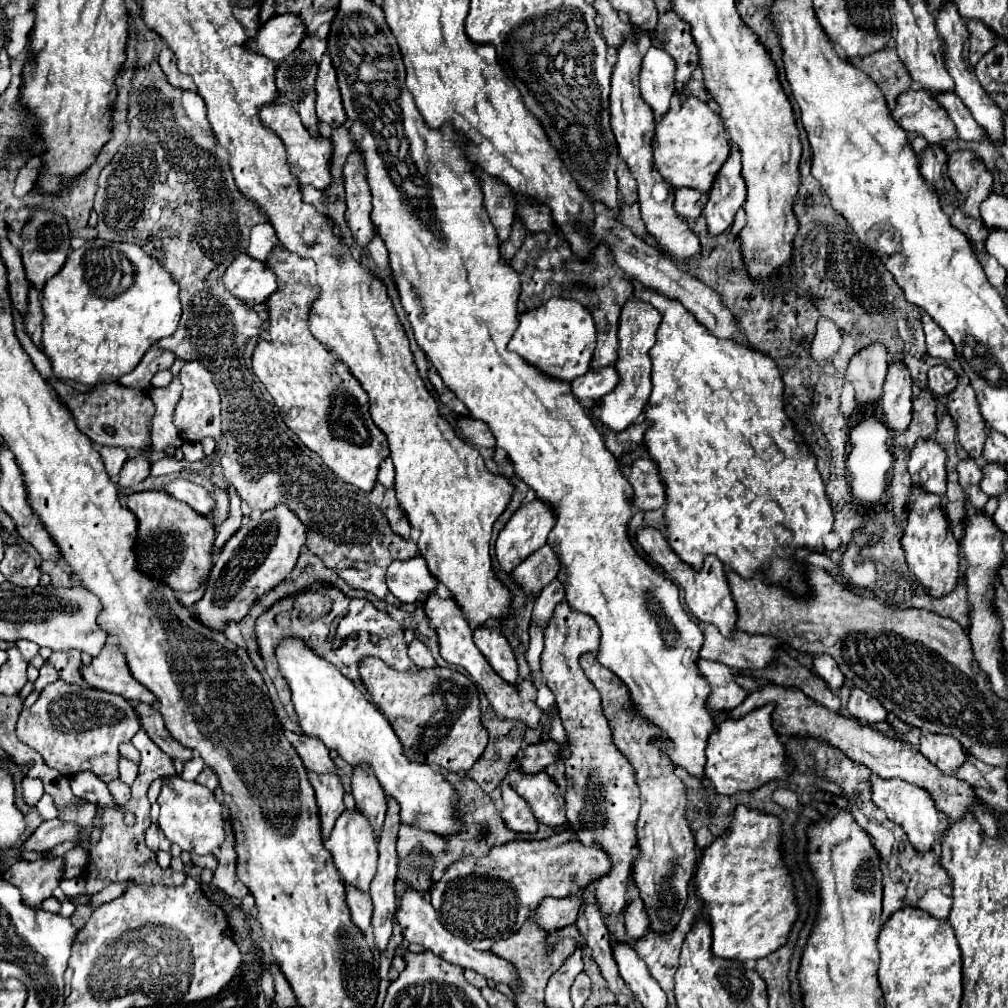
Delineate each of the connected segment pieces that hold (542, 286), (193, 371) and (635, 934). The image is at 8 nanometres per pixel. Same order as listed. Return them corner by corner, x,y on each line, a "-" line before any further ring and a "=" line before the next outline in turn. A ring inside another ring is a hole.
528,234
524,238
522,248
516,252
516,256
510,260
510,266
518,272
522,292
518,298
518,312
534,310
536,306
542,306
550,298
568,298
576,300
582,306
588,308
588,312
594,318
594,324
598,328
598,342
592,358
592,366
612,366
616,362
616,346
618,346
618,316
624,306
624,302
632,296
632,280
624,276
620,268
612,262
612,254
606,246
596,246
588,260
584,258
572,258
570,246
564,236
560,234
-
578,282
592,282
596,286
596,294
592,292
578,292
=
186,362
180,370
180,382
184,386
180,402
174,412
174,426
184,442
202,442
204,438
214,438
216,446
222,444
222,426
220,426
220,396
218,390
204,366
200,362
=
632,900
626,906
624,918
626,918
626,932
634,940
642,938
650,930
650,918
648,918
648,914
646,914
646,910
644,910
640,900

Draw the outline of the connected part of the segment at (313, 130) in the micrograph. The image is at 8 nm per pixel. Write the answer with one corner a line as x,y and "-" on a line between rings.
308,94
308,98
304,98
304,102
298,104
298,114
302,118
302,124
308,126
308,132
312,136
318,136
320,130
318,130
318,118
316,118
316,110
314,110
314,98
316,94

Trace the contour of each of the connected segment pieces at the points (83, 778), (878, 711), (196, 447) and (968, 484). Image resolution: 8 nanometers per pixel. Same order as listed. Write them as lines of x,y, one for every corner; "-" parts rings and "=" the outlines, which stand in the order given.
80,772
80,774
76,774
76,776
70,778
70,786
72,786
74,796
84,798
90,804
96,804
100,808
108,808
108,806
115,809
119,808
116,800
112,798
108,786
102,780
98,780
94,774
=
860,688
852,690
850,700
848,700
848,710
862,724
876,724
876,722
886,720
886,710
880,706
880,702
876,702
876,698
872,698
=
182,444
182,452
184,452
184,460
186,460
186,462
204,460
202,444
=
972,458
960,460
958,474
960,474
960,486
966,494
966,498
970,500
970,504
976,510
984,510
984,504
988,502
988,496
980,490
980,482
982,482
984,474
982,474
982,468
978,466
978,462
972,460

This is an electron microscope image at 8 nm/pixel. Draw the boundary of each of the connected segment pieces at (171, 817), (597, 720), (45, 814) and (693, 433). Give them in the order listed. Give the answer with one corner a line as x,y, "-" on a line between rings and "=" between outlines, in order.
166,776
162,778
162,790
158,796
160,804
160,830
164,836
178,844
182,850
190,854
210,854
224,842
224,816
222,816
222,804
216,802
214,794
198,784
198,782
186,782
180,776
=
564,600
556,606
554,618
544,632
544,652
540,662
542,674
556,698
560,720
568,736
568,758
564,760
568,788
564,794
566,818
570,828
576,830
576,838
580,838
582,844
598,844
610,856
610,872
602,878
596,878
592,886
596,890
600,912
604,912
606,916
618,916
626,906
630,872
634,870
634,862
640,856
640,846
636,842
640,798
636,774
612,742
612,730
606,716
602,714
600,694
594,690
592,682
588,682
578,662
584,652
596,654
598,646
600,630
596,622
592,622
592,618
588,618
586,614
572,610
=
44,794
40,798
40,802
36,804
36,808
38,808
38,812
40,812
40,816
44,820
50,820
50,818
56,818
58,816
58,810
54,808
54,802
52,802
52,796
50,794
=
634,284
634,296
642,302
652,304
660,314
662,314
662,322
660,322
660,330
656,336
656,344
650,350
650,358
652,358
652,394
650,400
644,408
644,420
652,422
652,426
644,432
644,448
648,452
648,456
658,464
660,470
660,478
662,484
666,486
666,512
664,512
664,524
666,524
666,540
670,544
670,548
690,566
700,568
702,560
706,554
716,554
728,568
732,568
734,572
742,574
742,578
752,576
752,572
756,572
760,566
768,568
768,580
770,582
778,582
782,586
786,586
788,590
792,590
794,594
804,594
804,582
800,582
800,574
802,570
794,564
794,550
798,548
806,548
810,552
822,552
822,538
824,534
828,534
832,530
832,506
828,496
824,494
824,482
816,470
816,458
812,456
812,450
804,444
804,442
796,442
796,430
794,424
788,420
788,416
784,414
784,382
780,378
778,366
776,362
762,354
760,350
754,350
746,344
734,342
734,340
722,340
716,338
706,326
702,326
692,312
688,312
678,300
672,300
664,294
658,294
656,290
650,290
642,284

